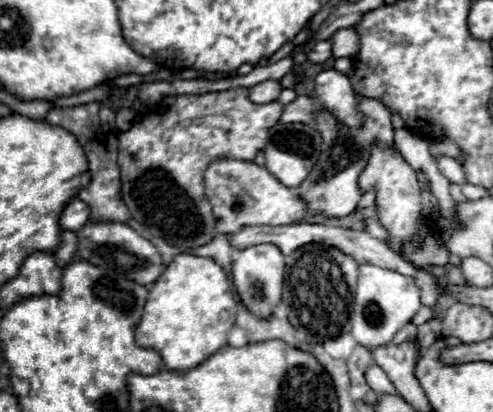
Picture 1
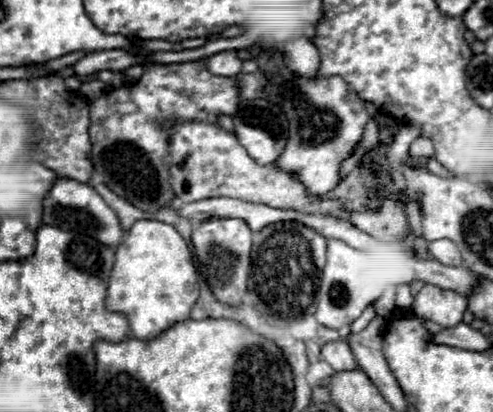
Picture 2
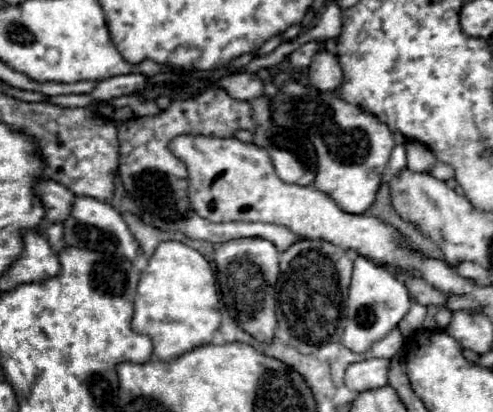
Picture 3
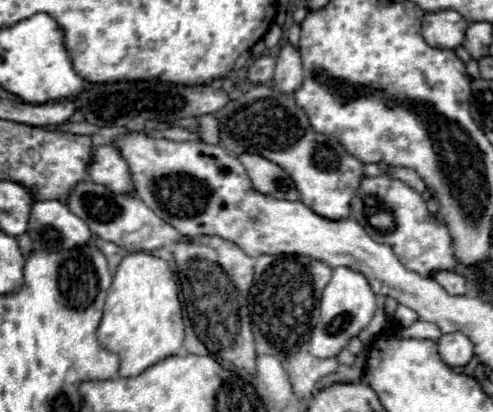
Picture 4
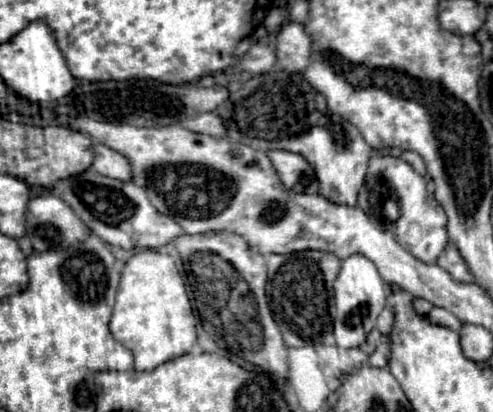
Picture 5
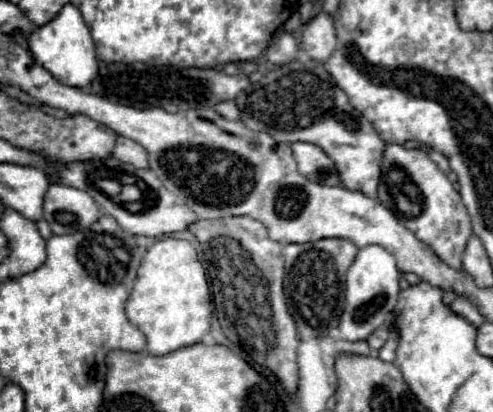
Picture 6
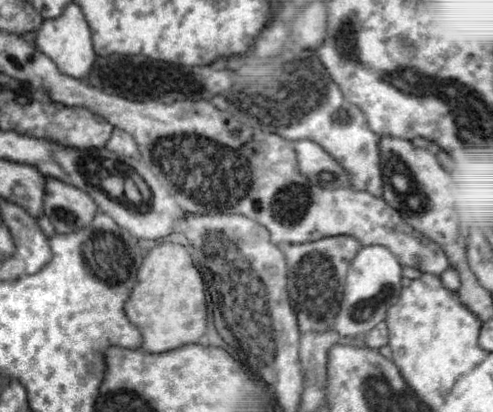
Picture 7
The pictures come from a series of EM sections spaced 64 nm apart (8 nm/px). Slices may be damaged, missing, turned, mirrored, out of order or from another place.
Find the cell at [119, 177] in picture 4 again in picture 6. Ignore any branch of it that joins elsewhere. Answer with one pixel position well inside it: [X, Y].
[127, 151]

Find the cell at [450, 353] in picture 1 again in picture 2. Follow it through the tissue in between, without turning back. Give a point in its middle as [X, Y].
[463, 336]

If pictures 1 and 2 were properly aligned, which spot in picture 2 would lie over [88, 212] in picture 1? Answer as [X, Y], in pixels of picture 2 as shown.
[55, 179]

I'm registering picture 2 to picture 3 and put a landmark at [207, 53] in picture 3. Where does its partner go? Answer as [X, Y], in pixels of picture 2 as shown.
[181, 29]

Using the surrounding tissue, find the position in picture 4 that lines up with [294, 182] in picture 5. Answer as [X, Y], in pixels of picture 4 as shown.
[275, 189]

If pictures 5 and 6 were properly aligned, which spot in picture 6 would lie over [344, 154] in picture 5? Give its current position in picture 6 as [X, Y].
[360, 149]

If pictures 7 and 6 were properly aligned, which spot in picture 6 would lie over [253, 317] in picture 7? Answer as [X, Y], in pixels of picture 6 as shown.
[255, 314]

